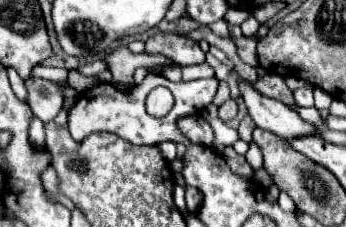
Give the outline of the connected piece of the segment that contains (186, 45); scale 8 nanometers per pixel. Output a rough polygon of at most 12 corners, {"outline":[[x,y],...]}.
{"outline":[[158,33],[146,53],[176,65],[204,63],[196,41],[180,33]]}

